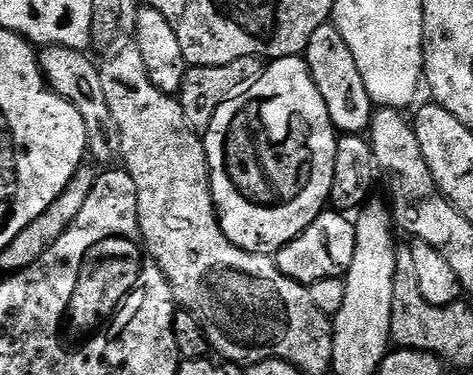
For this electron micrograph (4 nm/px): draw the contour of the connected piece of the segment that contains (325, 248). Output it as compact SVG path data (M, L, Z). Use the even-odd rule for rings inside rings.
M326 209L294 241L275 252L278 269L295 283L311 285L327 279L338 279L348 274L354 261L356 225L347 214Z

